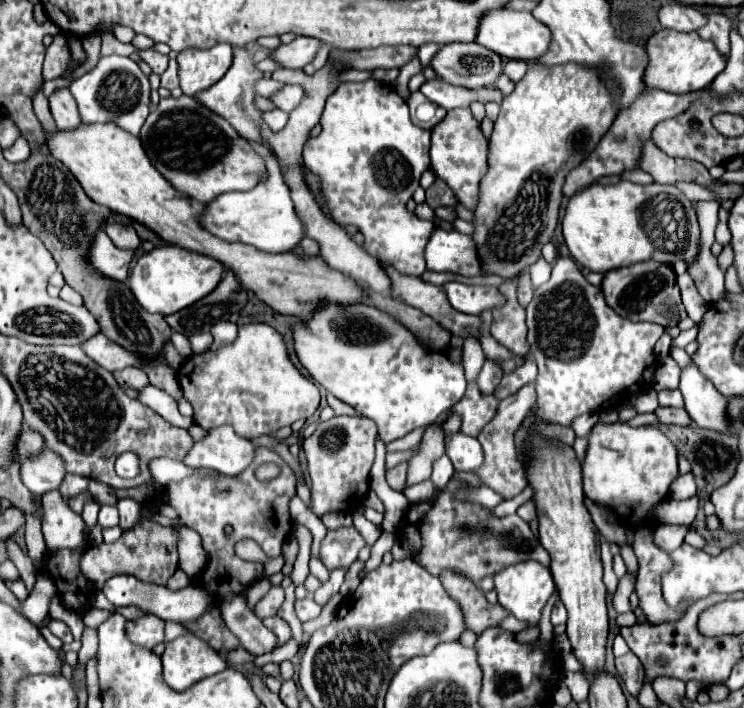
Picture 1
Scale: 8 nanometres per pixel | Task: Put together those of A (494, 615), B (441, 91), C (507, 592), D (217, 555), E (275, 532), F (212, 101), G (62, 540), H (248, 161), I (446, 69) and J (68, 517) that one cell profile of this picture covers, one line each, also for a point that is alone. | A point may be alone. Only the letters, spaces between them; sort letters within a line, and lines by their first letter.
A
B
C
D E
F
G J
H
I

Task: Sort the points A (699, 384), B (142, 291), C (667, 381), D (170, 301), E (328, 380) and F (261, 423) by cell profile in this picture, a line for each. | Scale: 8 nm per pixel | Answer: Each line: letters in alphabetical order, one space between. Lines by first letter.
A
B D
C
E
F

